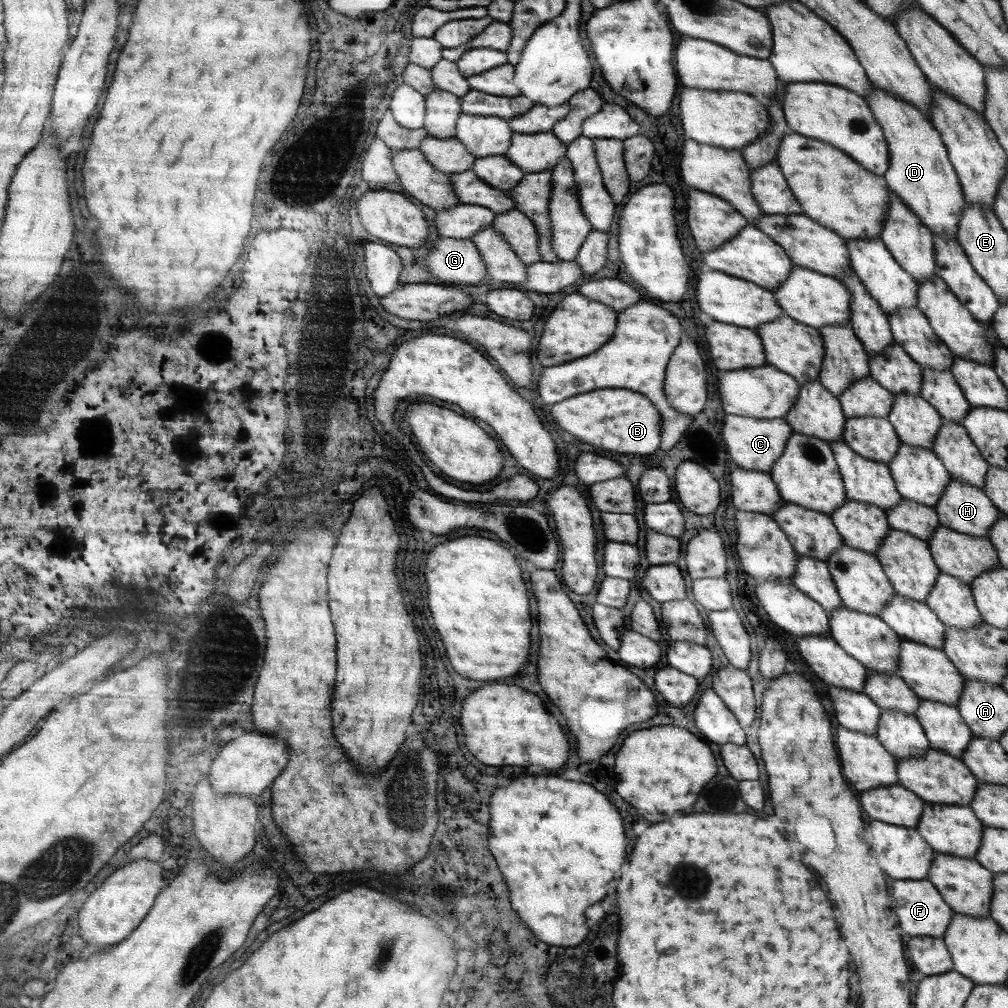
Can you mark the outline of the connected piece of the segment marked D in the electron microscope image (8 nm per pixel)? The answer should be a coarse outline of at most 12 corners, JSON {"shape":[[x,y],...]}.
{"shape":[[872,84],[889,191],[956,240],[966,203],[940,133]]}

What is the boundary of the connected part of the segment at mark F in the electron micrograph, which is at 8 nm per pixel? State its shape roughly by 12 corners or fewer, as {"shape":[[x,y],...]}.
{"shape":[[895,880],[899,928],[941,938],[949,906],[927,880]]}

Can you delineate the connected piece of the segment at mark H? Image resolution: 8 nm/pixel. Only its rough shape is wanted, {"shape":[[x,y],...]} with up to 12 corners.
{"shape":[[952,479],[940,526],[987,538],[1001,515],[982,489]]}

